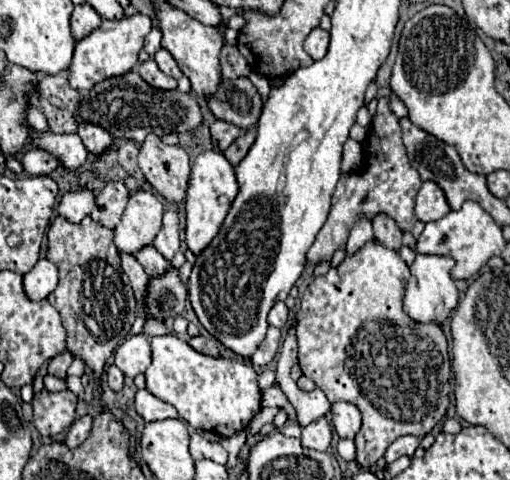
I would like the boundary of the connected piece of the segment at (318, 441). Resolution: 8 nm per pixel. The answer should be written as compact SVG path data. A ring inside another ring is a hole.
M319 418L303 428L301 444L311 450L327 450L331 444L331 426L327 418Z

